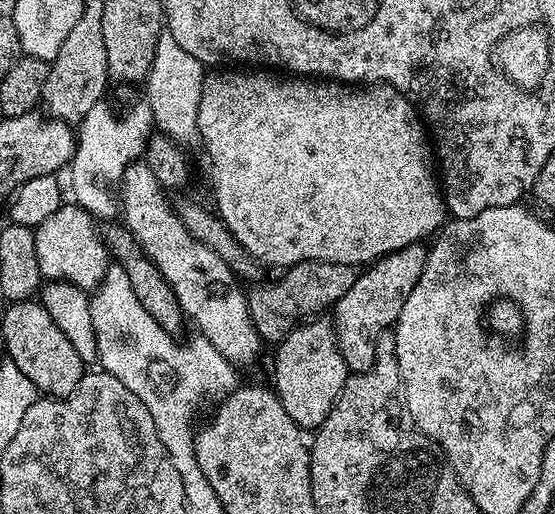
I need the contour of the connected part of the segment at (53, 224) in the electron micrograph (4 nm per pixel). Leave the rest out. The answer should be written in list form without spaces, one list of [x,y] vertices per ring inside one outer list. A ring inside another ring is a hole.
[[[65,203],[54,215],[34,230],[34,248],[38,250],[41,278],[49,282],[65,281],[76,288],[92,291],[106,275],[110,264],[110,250],[104,244],[97,222],[86,210],[75,203]]]

